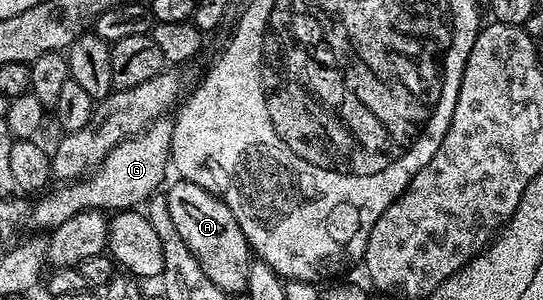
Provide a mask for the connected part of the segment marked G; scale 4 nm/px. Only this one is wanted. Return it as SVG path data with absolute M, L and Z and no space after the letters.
M165 116L157 119L137 137L127 137L109 152L90 176L61 185L49 198L40 198L30 210L30 222L40 232L51 232L58 224L66 224L70 216L83 210L119 212L147 203L153 194L165 185L164 173L170 170L172 157L173 119Z

